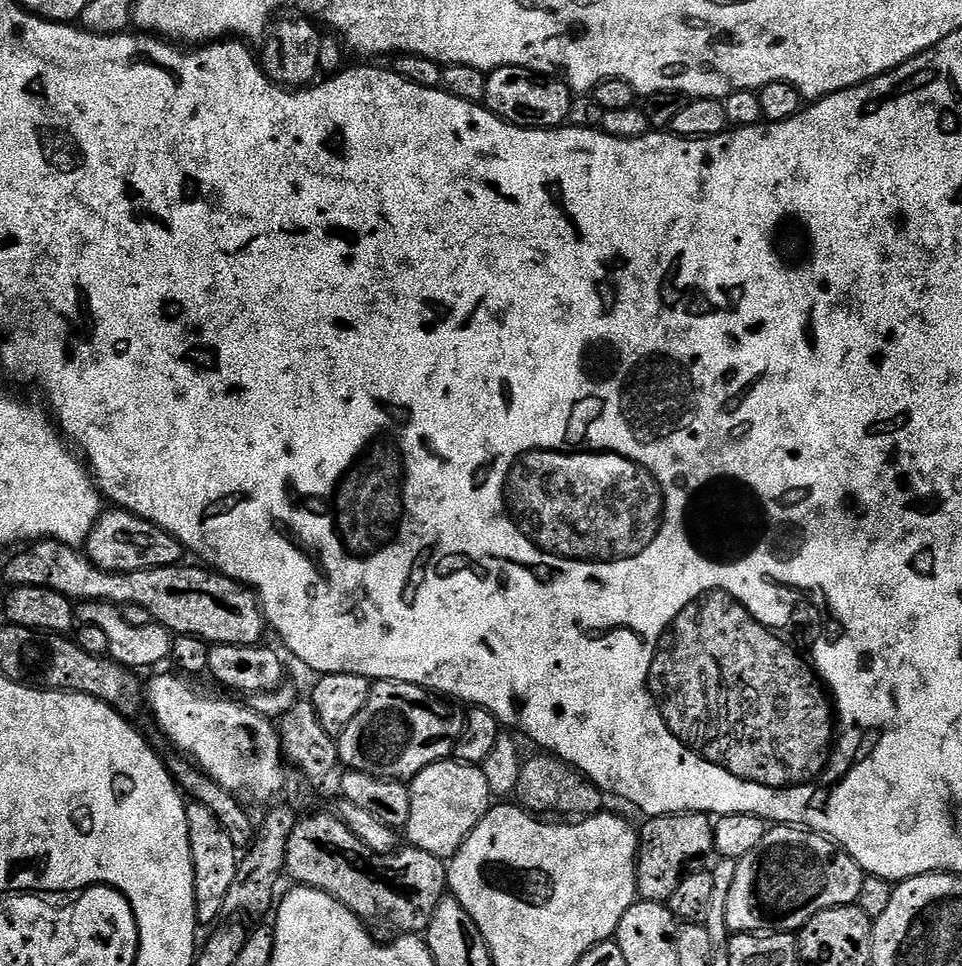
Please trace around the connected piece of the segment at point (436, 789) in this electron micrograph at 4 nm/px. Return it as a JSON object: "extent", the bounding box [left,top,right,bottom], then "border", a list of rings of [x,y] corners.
{"extent":[406,758,494,858],"border":[[[455,758],[426,766],[426,770],[411,780],[408,793],[410,818],[406,829],[407,843],[441,858],[455,856],[464,839],[494,804],[482,768],[474,764],[462,764]]]}

